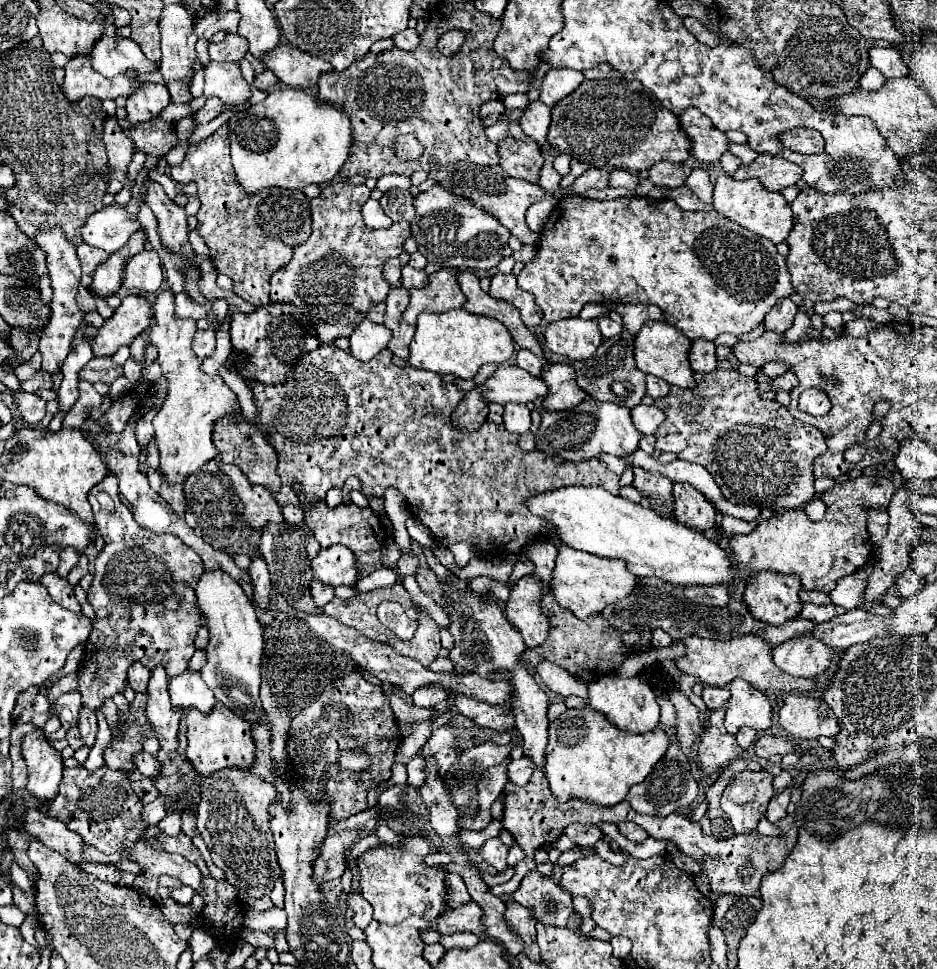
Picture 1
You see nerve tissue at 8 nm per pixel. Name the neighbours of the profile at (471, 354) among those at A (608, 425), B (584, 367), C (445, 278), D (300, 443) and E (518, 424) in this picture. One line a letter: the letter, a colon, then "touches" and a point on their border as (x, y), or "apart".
A: apart
B: apart
C: touches (436, 312)
D: touches (424, 369)
E: apart

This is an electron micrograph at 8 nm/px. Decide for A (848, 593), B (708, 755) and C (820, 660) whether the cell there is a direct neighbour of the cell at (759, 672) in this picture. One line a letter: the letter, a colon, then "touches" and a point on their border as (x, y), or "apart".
A: apart
B: apart
C: touches (774, 661)

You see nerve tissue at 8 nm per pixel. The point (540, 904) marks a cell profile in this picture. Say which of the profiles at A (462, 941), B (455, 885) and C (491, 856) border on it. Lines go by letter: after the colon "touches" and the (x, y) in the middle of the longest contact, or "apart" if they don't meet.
A: apart
B: apart
C: apart

